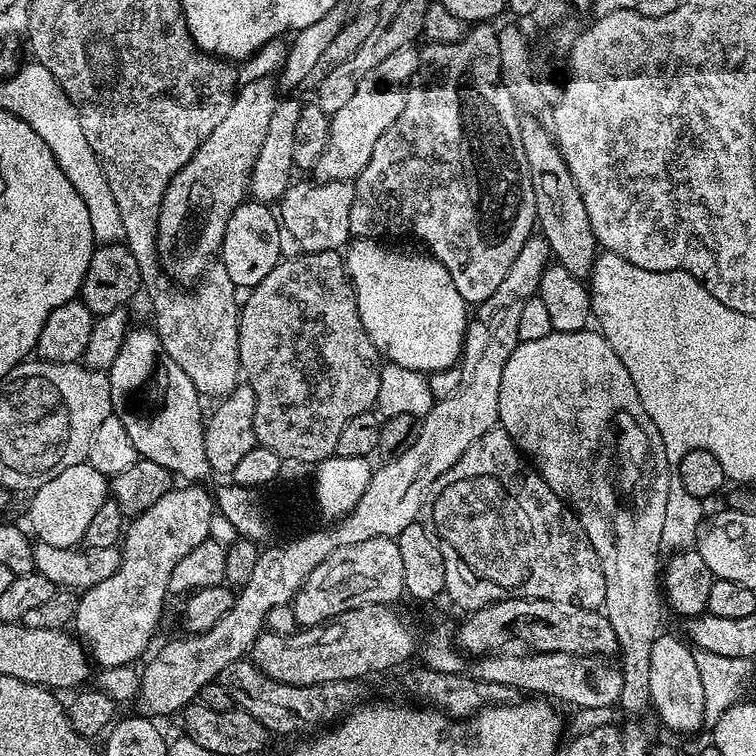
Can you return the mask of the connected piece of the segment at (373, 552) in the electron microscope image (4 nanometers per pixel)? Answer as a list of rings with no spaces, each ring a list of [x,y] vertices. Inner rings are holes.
[[[379,536],[334,550],[334,554],[330,554],[330,558],[320,563],[314,574],[306,578],[291,606],[292,613],[301,625],[315,626],[336,619],[346,610],[367,604],[395,605],[395,600],[404,595],[402,554],[393,537]]]

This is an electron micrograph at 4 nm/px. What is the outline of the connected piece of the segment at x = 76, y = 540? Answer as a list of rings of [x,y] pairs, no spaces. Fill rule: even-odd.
[[[86,462],[78,466],[70,466],[70,470],[62,470],[56,480],[46,482],[41,488],[31,493],[32,528],[30,532],[39,543],[74,548],[83,541],[86,526],[94,519],[98,506],[109,499],[109,481],[94,466]]]

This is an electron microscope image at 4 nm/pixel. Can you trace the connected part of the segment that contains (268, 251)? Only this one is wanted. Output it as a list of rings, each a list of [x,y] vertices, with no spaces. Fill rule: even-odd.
[[[259,202],[242,203],[230,216],[218,260],[224,265],[226,274],[230,274],[230,282],[234,282],[237,289],[256,288],[258,282],[262,282],[262,278],[266,278],[266,274],[270,274],[270,270],[280,263],[282,257],[278,246],[278,230],[281,226],[277,213],[269,205]]]

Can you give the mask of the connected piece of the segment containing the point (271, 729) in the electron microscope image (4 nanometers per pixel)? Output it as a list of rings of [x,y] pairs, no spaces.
[[[245,658],[243,660],[235,660],[230,666],[226,666],[224,670],[222,670],[220,676],[218,677],[218,683],[222,686],[226,686],[230,689],[230,691],[234,694],[238,694],[238,704],[239,707],[243,708],[245,712],[249,712],[254,718],[258,718],[258,722],[262,722],[262,726],[269,732],[269,734],[275,734],[276,732],[280,736],[292,736],[295,732],[304,732],[300,734],[312,734],[317,730],[323,729],[325,726],[331,725],[333,721],[337,718],[343,717],[345,713],[349,711],[361,699],[360,696],[360,684],[354,680],[335,680],[334,682],[330,682],[329,684],[319,684],[318,686],[290,686],[286,682],[278,682],[274,678],[270,678],[265,674],[265,672],[256,667],[255,664],[252,663],[251,659]]]

